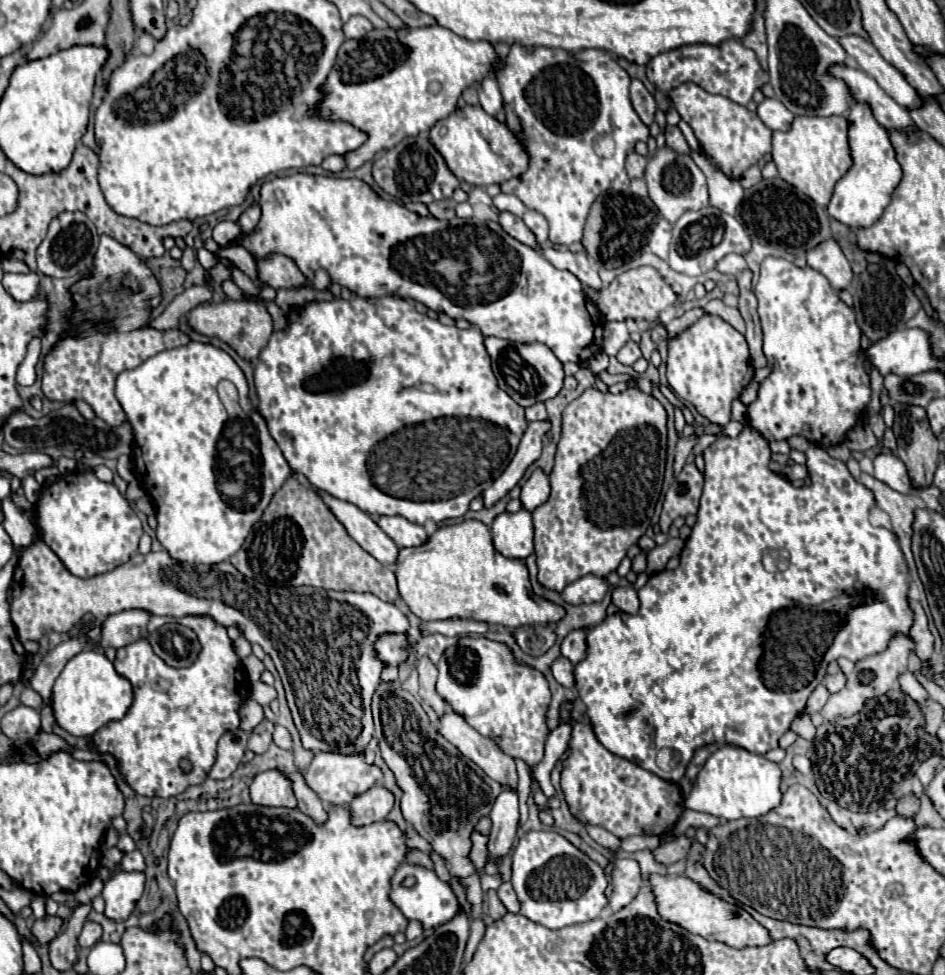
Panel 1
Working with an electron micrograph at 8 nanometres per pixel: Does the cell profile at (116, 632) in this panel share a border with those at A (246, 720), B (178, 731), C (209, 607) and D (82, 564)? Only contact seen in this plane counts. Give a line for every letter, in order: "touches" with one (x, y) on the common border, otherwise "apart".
A: apart
B: touches (125, 645)
C: touches (117, 613)
D: apart

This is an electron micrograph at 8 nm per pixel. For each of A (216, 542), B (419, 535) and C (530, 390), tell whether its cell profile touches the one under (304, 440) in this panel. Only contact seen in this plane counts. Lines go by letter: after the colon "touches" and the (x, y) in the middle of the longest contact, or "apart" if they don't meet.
A: touches (274, 439)
B: touches (402, 517)
C: touches (496, 376)

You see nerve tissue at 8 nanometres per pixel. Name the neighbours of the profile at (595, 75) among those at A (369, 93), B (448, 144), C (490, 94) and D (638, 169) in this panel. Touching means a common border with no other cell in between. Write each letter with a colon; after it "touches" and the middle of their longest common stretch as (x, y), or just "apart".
A: touches (500, 69)
B: touches (524, 151)
C: touches (500, 92)
D: touches (625, 167)

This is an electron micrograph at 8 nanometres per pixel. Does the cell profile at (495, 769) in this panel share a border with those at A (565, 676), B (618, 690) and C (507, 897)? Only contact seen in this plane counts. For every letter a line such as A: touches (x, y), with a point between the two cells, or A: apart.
A: apart
B: apart
C: apart

